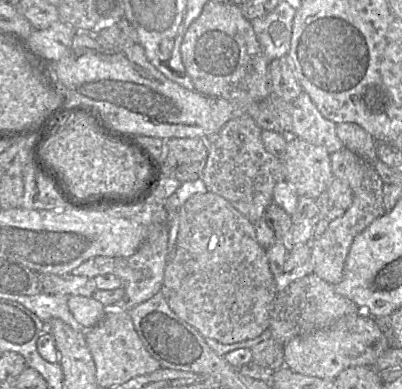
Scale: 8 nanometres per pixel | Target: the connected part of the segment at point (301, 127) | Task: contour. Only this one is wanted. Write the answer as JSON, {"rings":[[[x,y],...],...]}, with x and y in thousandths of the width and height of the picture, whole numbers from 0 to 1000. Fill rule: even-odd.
{"rings":[[[754,234],[724,262],[724,296],[726,319],[719,350],[806,378],[818,396],[856,380],[836,344],[838,319],[796,290],[766,239]]]}

